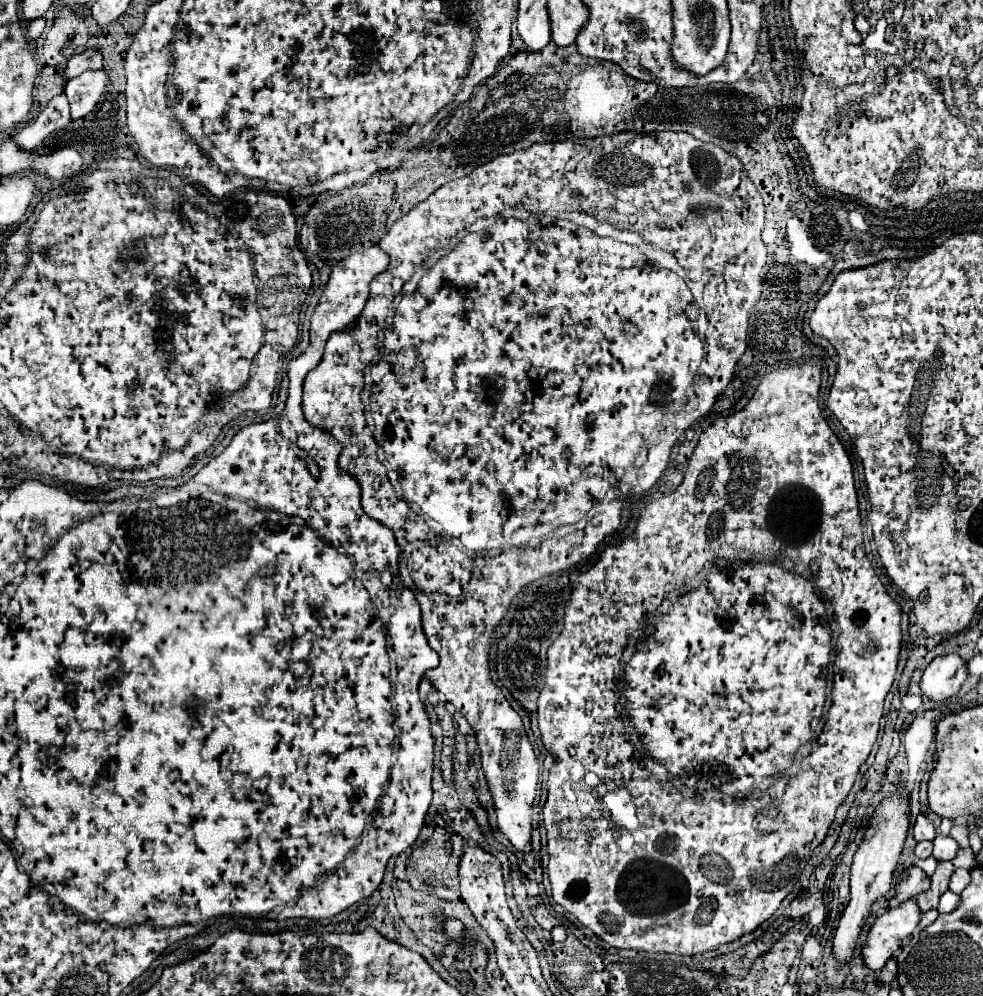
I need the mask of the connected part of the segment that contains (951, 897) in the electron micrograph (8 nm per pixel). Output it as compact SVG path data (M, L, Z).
M946 891L942 897L940 897L940 903L938 903L938 913L950 913L958 907L960 903L960 895L952 893L952 891Z

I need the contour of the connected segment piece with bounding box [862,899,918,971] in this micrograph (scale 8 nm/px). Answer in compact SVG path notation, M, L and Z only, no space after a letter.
M914 899L882 913L862 943L862 963L872 971L880 971L884 961L894 955L904 935L910 935L918 923L918 905Z

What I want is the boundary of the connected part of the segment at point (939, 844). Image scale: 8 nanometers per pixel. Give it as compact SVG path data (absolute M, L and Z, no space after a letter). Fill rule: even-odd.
M936 835L934 839L934 857L938 861L944 861L944 859L952 859L958 851L958 843L952 839L952 837L944 837L944 835Z

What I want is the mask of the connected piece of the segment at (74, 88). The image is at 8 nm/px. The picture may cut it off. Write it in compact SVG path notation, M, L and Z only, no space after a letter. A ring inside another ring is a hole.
M98 69L98 71L84 71L84 75L78 75L78 79L70 79L66 83L64 93L68 95L70 101L72 119L82 119L94 109L108 81L110 81L108 71Z

